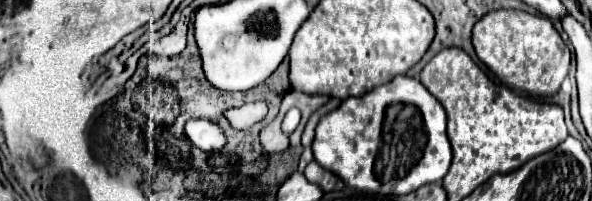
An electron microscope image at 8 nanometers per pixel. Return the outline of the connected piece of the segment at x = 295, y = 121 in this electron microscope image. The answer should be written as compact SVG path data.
M290 109L282 121L282 133L286 137L290 137L294 133L294 129L298 127L300 123L300 111L298 109Z

